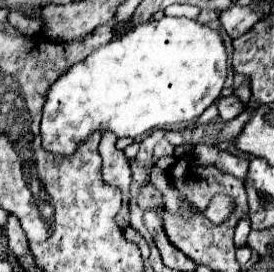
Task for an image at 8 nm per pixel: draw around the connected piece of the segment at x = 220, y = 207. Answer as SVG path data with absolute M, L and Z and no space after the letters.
M224 194L216 195L203 212L210 221L219 225L223 223L233 211L233 200Z

